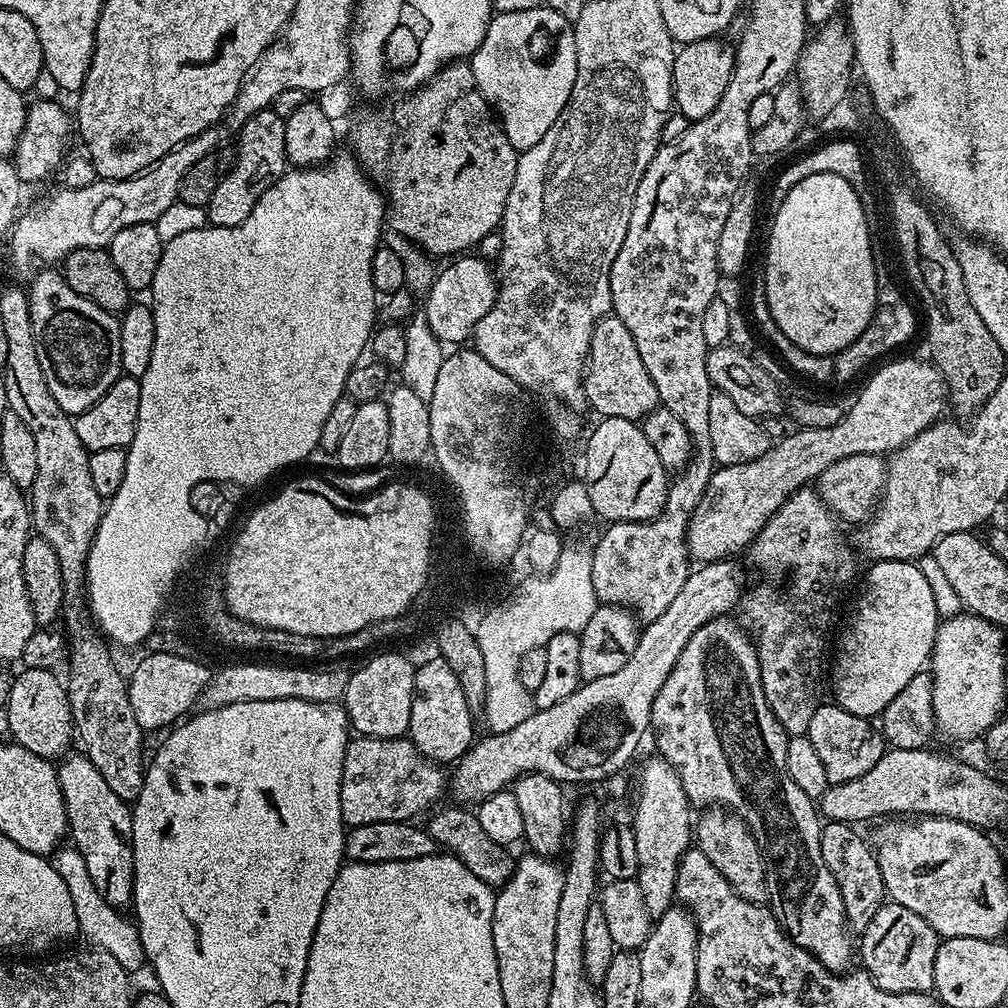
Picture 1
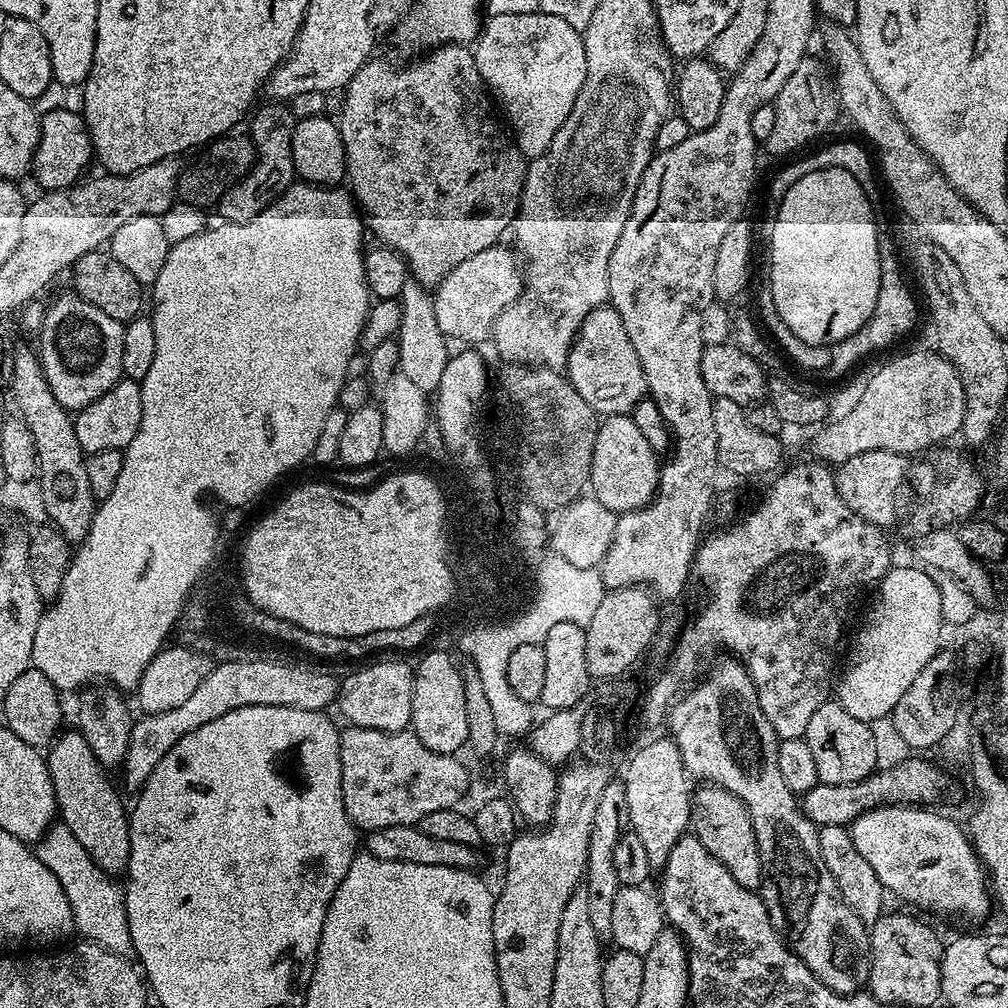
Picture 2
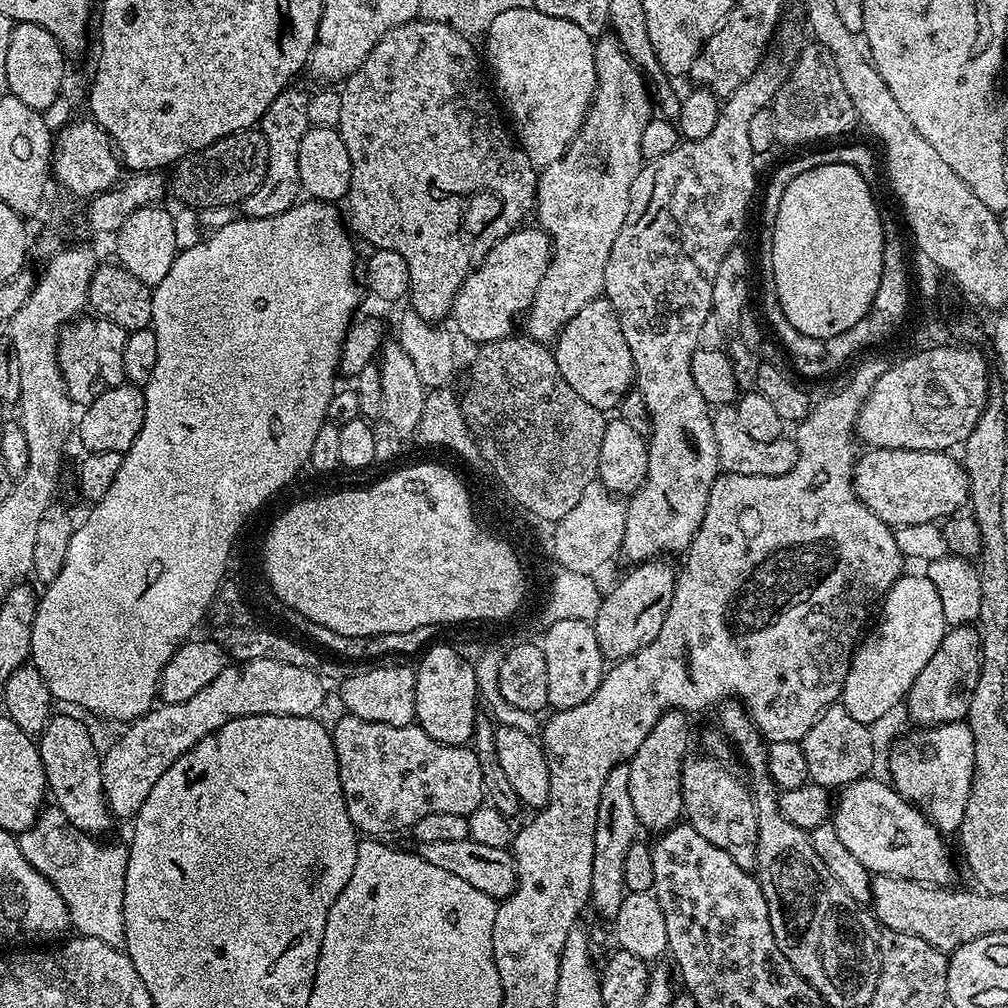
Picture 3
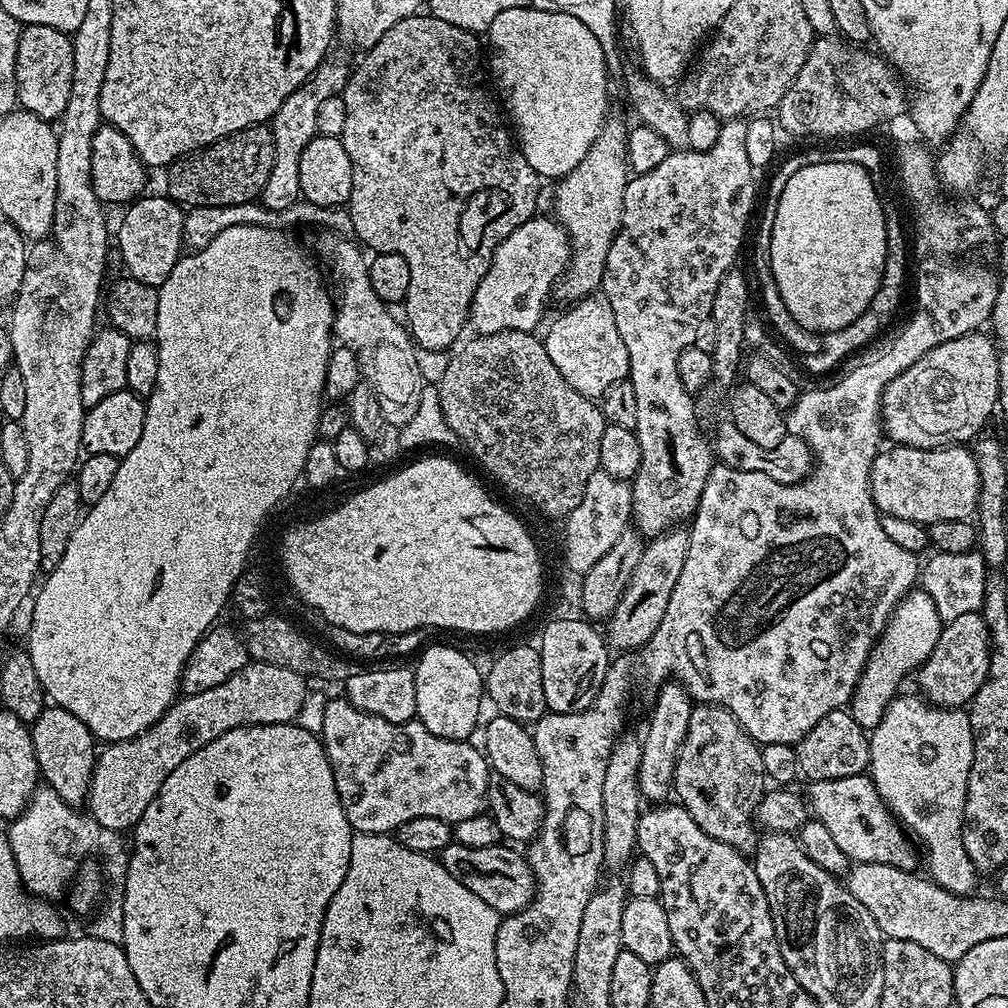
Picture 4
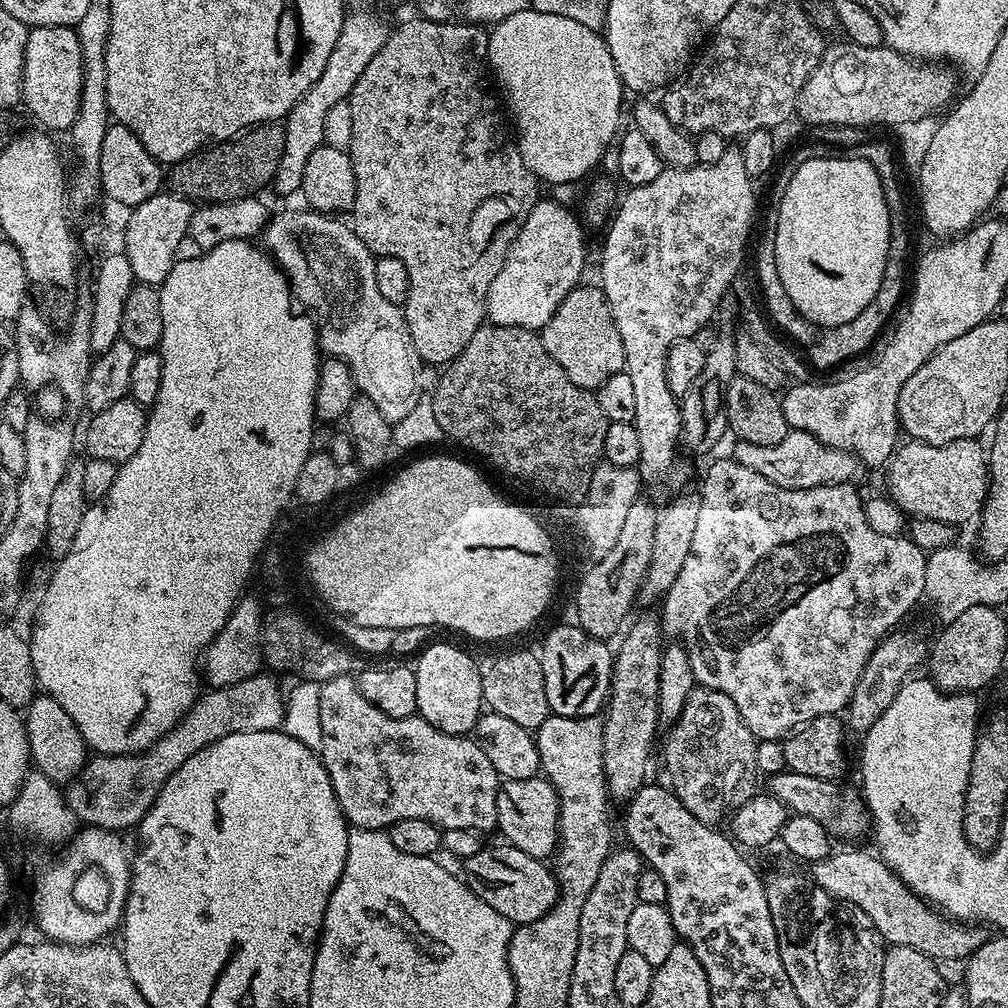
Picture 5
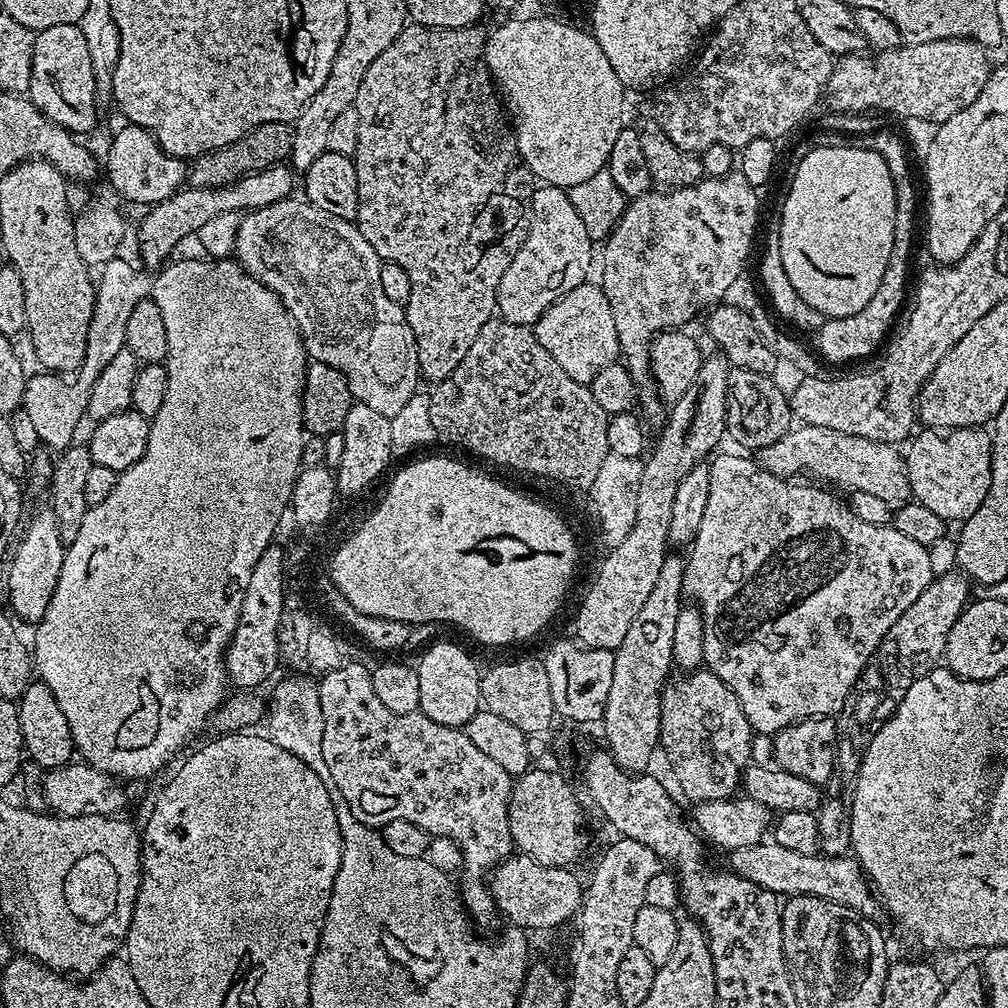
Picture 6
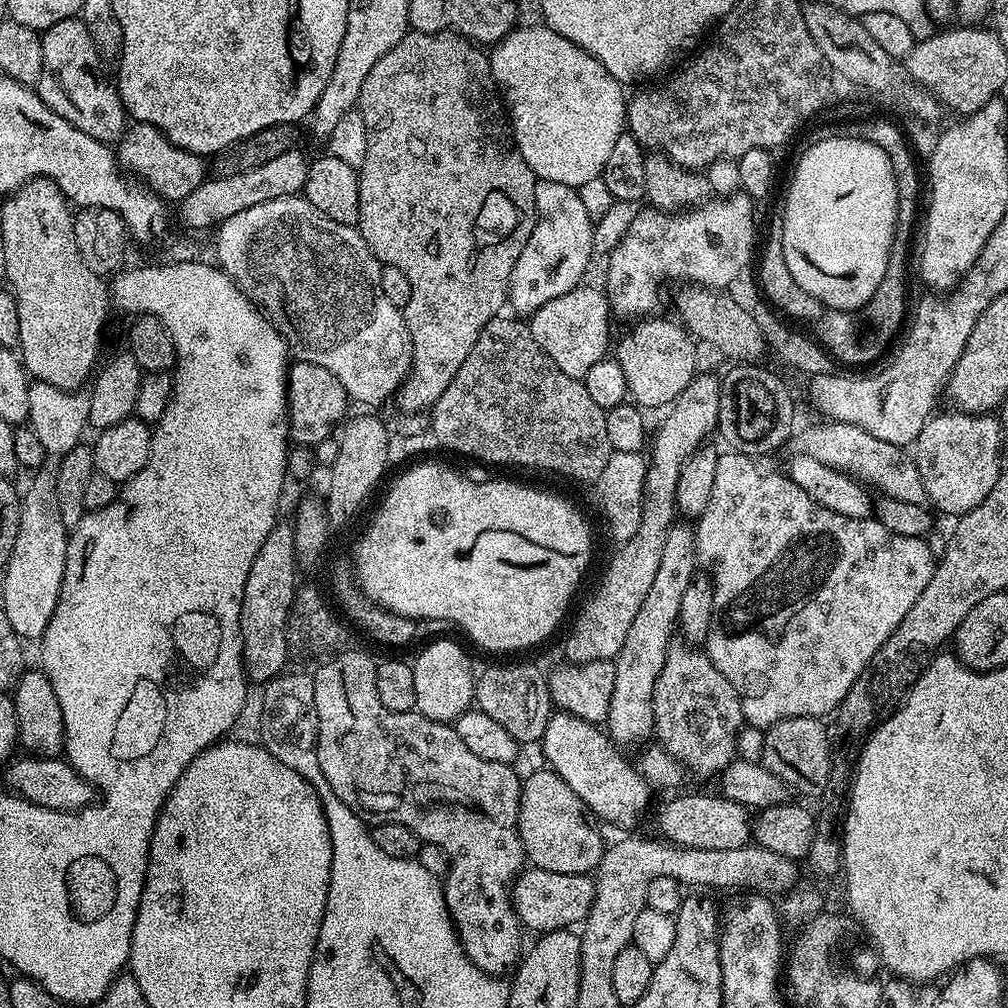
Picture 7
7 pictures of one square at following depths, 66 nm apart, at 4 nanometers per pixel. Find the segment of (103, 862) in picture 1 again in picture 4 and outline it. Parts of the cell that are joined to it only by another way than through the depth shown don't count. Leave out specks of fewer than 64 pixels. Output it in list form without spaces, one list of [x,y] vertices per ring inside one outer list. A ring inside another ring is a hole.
[[[46,706],[38,718],[31,721],[30,731],[43,783],[52,787],[63,802],[73,806],[83,805],[88,799],[88,787],[98,751],[98,741],[86,722],[82,722],[82,718],[74,718],[70,710]]]

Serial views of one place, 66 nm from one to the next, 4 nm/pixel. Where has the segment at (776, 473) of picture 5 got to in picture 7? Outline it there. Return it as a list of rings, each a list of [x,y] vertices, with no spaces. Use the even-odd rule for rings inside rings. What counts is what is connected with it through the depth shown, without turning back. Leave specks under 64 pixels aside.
[[[824,422],[821,428],[808,428],[800,437],[795,437],[796,444],[805,456],[812,456],[818,462],[826,466],[836,468],[839,472],[845,472],[853,480],[864,486],[873,484],[877,493],[898,498],[902,502],[914,502],[924,504],[928,495],[922,486],[922,478],[916,469],[916,461],[908,456],[899,444],[891,444],[888,440],[874,438],[874,434],[866,434],[858,426],[849,424],[837,424]]]

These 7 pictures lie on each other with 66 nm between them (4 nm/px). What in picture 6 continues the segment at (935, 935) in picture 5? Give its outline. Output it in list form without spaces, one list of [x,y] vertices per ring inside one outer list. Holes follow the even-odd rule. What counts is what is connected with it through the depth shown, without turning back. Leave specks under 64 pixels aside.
[[[761,842],[754,846],[738,846],[738,850],[728,852],[726,858],[727,867],[731,871],[781,897],[816,896],[830,904],[853,908],[865,918],[876,918],[876,915],[882,912],[882,904],[877,893],[861,870],[860,864],[851,855],[807,856],[798,854],[798,850],[786,850],[786,846],[778,846],[774,842]]]

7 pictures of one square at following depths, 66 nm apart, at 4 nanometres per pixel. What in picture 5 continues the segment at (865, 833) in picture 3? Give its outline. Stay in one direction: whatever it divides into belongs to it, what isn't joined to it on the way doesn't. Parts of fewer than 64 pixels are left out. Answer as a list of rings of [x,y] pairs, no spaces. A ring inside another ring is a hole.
[[[783,771],[767,777],[767,791],[778,798],[788,807],[789,813],[806,818],[814,818],[814,822],[822,822],[822,826],[833,837],[845,836],[848,842],[856,842],[860,835],[867,833],[870,828],[868,806],[859,791],[843,788],[843,783],[822,778],[810,778],[810,774]]]

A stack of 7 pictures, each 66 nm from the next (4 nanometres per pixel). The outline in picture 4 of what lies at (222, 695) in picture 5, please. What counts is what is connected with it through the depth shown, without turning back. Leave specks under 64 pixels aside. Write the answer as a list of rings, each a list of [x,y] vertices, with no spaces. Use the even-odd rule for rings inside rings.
[[[249,662],[219,686],[184,696],[142,734],[117,744],[104,744],[97,751],[88,787],[87,811],[110,830],[124,834],[135,829],[146,806],[154,802],[162,782],[166,782],[166,778],[174,774],[194,750],[202,750],[202,746],[214,742],[214,738],[226,734],[231,728],[293,723],[300,715],[302,702],[308,697],[308,684],[305,677],[285,666]]]

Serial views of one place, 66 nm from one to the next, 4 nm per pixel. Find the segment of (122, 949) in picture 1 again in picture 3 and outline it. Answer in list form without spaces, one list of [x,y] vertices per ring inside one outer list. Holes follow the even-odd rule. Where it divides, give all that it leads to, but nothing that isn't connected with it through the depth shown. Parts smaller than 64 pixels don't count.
[[[52,804],[45,807],[37,816],[35,823],[18,836],[19,848],[23,857],[30,862],[32,868],[38,870],[66,902],[73,929],[82,936],[98,938],[100,942],[123,949],[125,944],[125,880],[128,865],[128,847],[122,842],[114,842],[106,846],[84,831],[78,830],[60,808]]]

